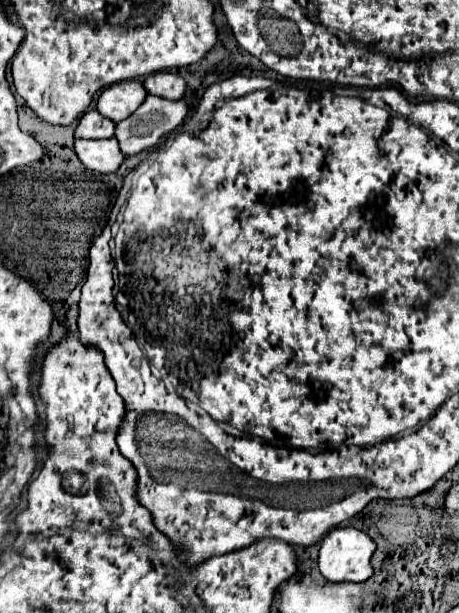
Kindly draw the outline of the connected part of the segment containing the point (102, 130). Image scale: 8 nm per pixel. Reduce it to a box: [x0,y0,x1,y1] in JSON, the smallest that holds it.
[76,109,116,139]

